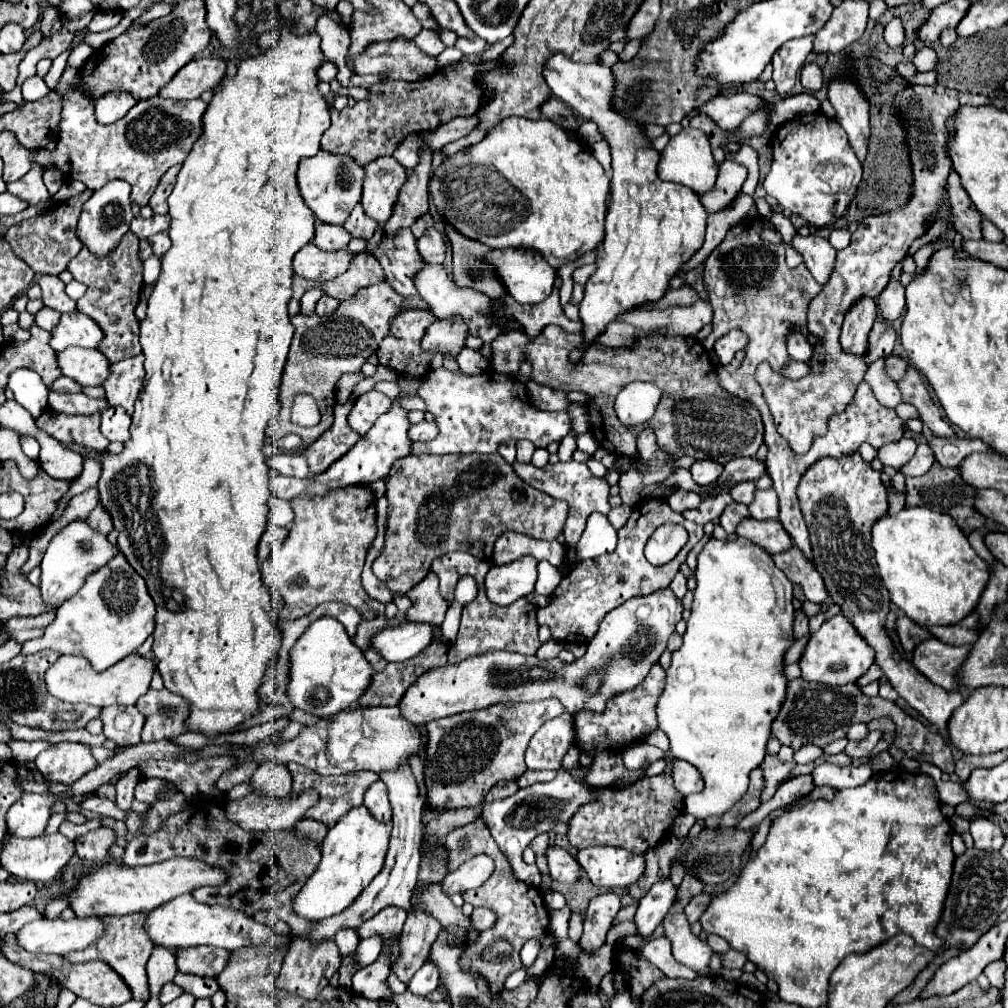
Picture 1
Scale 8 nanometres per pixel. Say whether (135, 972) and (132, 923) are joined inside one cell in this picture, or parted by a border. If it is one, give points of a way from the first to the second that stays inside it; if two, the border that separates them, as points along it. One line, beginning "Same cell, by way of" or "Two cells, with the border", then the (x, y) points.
Same cell, by way of (129, 947)

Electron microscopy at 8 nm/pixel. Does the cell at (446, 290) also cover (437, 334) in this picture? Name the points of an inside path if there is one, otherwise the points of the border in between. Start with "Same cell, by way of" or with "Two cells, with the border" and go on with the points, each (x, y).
Two cells, with the border (437, 318), (451, 319), (456, 315), (460, 316), (464, 320), (464, 323), (468, 326), (468, 331), (470, 335)

